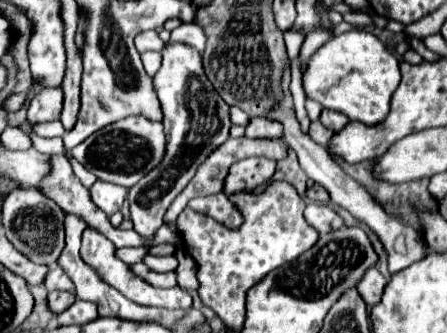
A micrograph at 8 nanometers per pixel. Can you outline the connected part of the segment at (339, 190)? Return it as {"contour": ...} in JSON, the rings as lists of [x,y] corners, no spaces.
{"contour":[[[287,70],[285,76],[283,76],[285,100],[273,108],[271,116],[285,126],[285,134],[283,134],[283,136],[285,136],[287,144],[297,152],[299,164],[301,164],[303,172],[305,172],[313,182],[321,184],[321,186],[329,192],[329,196],[331,196],[331,200],[333,200],[335,204],[339,204],[339,206],[343,206],[345,210],[349,210],[357,220],[365,222],[365,224],[381,238],[381,242],[383,242],[383,246],[385,246],[385,250],[387,250],[387,256],[389,256],[387,264],[389,264],[389,272],[391,272],[391,274],[395,274],[395,272],[399,272],[399,270],[403,270],[403,268],[407,268],[407,266],[411,266],[411,264],[423,260],[423,258],[429,254],[429,248],[427,248],[427,244],[423,242],[423,238],[419,236],[419,232],[415,232],[415,230],[409,228],[409,226],[403,226],[397,218],[385,214],[385,210],[371,198],[371,194],[365,192],[365,188],[363,188],[361,184],[357,184],[355,180],[351,180],[351,178],[331,160],[331,156],[327,154],[327,150],[325,150],[323,146],[319,146],[317,142],[313,142],[307,134],[303,134],[303,132],[299,130],[299,122],[297,122],[297,118],[295,118],[295,114],[293,114],[293,98],[291,98],[291,94],[289,94],[289,80],[291,80],[291,76],[289,76],[289,70]]]}

